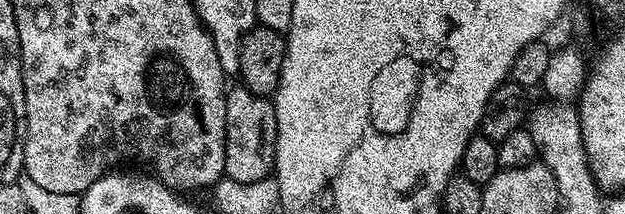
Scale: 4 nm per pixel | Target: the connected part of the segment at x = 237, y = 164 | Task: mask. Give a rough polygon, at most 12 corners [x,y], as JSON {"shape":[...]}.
{"shape":[[226,92],[226,175],[271,178],[273,102]]}

